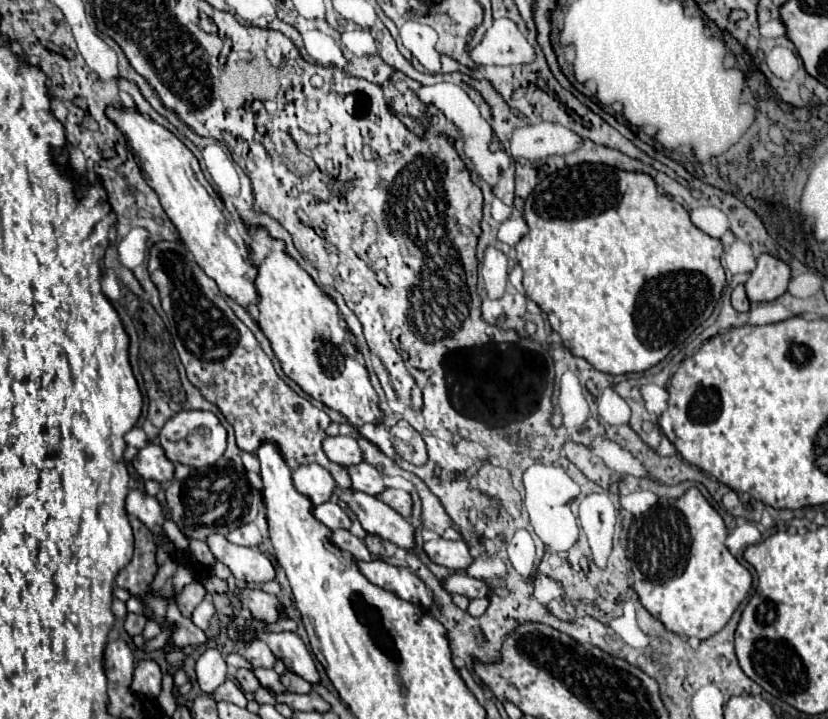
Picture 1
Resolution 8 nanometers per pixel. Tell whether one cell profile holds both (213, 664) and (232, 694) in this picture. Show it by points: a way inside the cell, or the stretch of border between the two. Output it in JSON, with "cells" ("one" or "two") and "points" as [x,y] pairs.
{"cells":"two","points":[[211,695],[219,686],[221,686],[221,684],[223,684],[223,682],[225,682],[226,679],[230,677]]}

